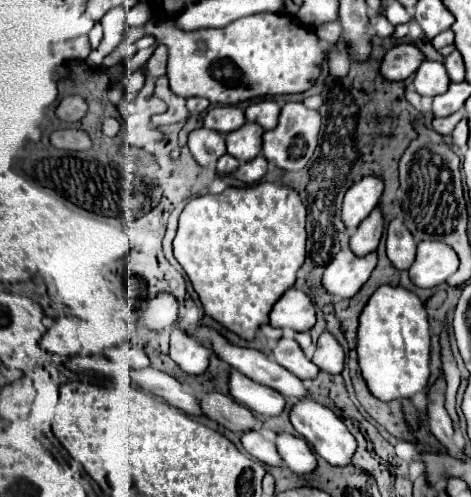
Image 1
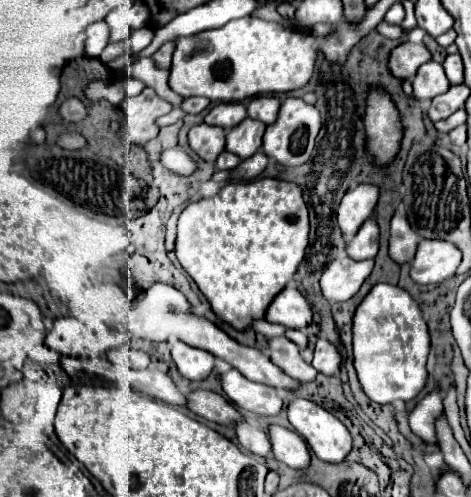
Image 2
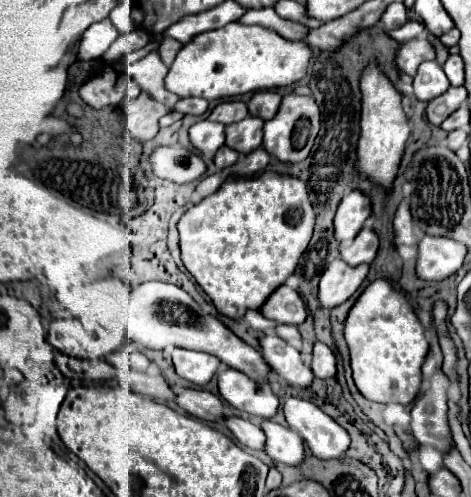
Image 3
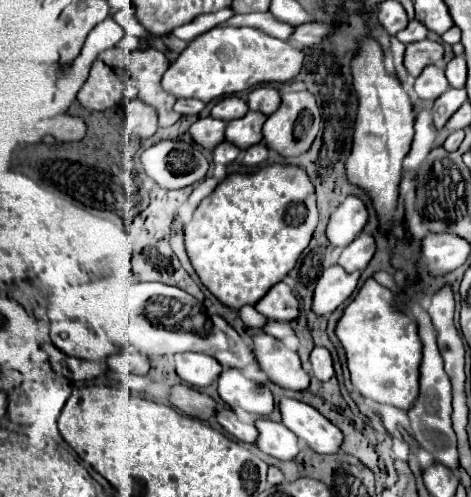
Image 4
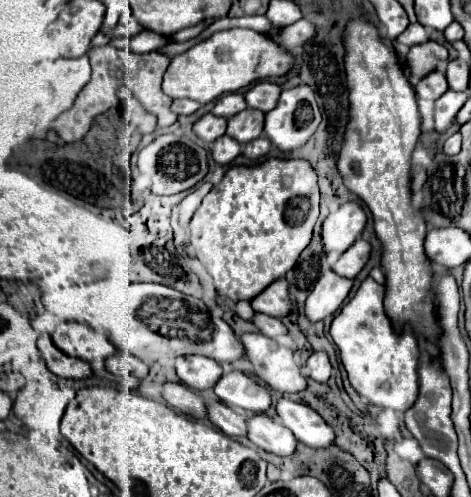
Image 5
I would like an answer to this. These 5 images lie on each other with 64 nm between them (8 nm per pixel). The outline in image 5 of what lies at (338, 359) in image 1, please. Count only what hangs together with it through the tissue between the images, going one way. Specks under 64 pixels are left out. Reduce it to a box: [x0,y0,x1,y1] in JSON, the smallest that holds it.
[308,352,332,382]

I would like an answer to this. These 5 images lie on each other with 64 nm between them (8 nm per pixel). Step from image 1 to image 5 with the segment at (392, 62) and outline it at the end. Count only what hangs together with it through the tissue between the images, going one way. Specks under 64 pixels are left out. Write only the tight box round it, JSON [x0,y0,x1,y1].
[406,40,448,80]

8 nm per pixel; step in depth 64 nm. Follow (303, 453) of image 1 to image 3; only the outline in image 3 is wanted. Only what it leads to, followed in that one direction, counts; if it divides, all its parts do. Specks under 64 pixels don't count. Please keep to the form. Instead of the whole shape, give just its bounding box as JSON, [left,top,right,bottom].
[262,420,304,466]

